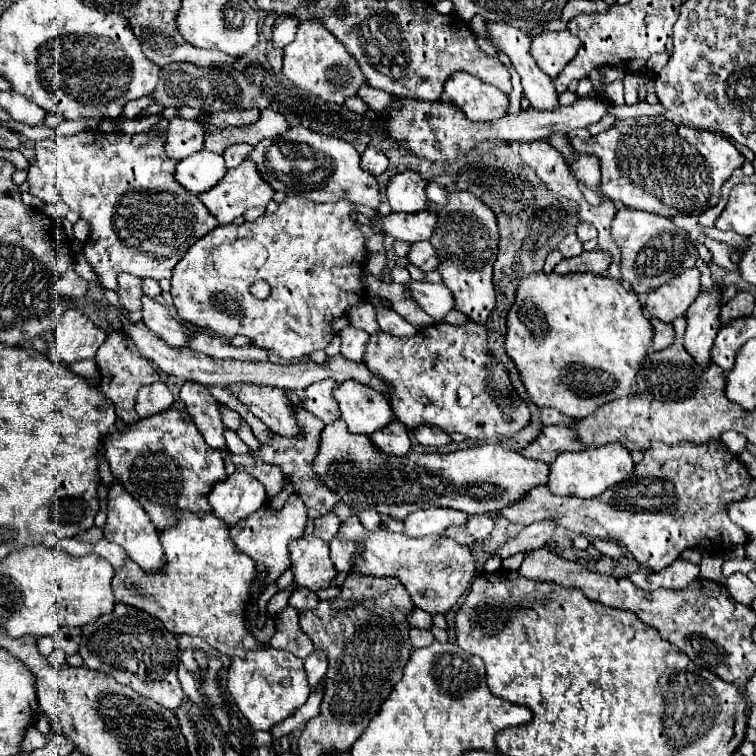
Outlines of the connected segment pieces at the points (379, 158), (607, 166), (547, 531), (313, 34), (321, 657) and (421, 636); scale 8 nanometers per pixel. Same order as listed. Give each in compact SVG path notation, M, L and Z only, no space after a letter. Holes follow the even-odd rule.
M368 150L362 154L362 168L366 168L368 172L372 172L374 176L380 176L386 172L386 166L388 166L388 158L378 152L378 150ZM378 168L378 170L374 170Z
M664 116L616 120L610 130L600 132L588 141L573 137L571 144L580 154L596 154L600 158L600 188L604 196L614 202L622 202L624 206L630 204L630 208L654 212L660 216L702 214L716 206L722 184L744 162L744 156L722 134L676 126Z
M552 522L530 524L520 534L516 534L510 540L506 540L494 554L506 558L506 556L512 556L512 554L518 554L518 552L528 552L532 548L544 546L546 540L552 536L552 530L554 530L554 524Z
M302 22L296 32L296 40L284 48L284 74L298 88L318 96L324 102L344 104L348 96L354 96L356 90L366 84L360 68L346 48L318 22Z
M314 650L308 658L306 658L306 664L304 664L306 672L308 672L308 680L310 680L310 688L314 688L322 676L326 674L326 668L328 668L328 656L324 650Z
M418 628L410 630L410 646L412 648L424 648L432 642L434 642L434 636L430 634L430 630L418 630Z

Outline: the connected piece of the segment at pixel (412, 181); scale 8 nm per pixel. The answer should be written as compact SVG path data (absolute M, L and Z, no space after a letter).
M406 170L402 174L396 174L390 178L386 186L386 198L394 212L422 212L426 204L426 180Z

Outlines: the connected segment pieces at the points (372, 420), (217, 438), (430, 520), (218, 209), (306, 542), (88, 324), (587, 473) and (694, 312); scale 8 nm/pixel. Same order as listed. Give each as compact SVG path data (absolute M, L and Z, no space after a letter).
M348 380L338 384L334 398L340 406L342 420L352 432L370 436L374 430L384 428L392 420L392 408L388 400L360 382Z
M186 382L180 390L180 398L184 400L186 410L194 418L194 424L204 436L206 444L212 448L224 450L226 444L224 444L222 416L218 412L218 402L208 392L208 388L196 382Z
M426 508L426 510L416 510L410 516L406 516L404 530L402 534L418 538L418 536L428 536L428 534L442 534L450 526L460 526L464 524L468 514L456 512L452 508Z
M244 160L240 166L228 170L228 172L224 174L224 178L222 178L216 186L212 186L210 190L200 192L200 194L196 194L196 196L198 196L200 202L208 208L208 212L218 220L218 224L220 224L220 226L226 226L226 224L232 224L232 220L234 220L236 216L244 214L248 208L252 208L252 206L266 206L266 204L272 200L274 190L272 190L270 184L266 184L266 182L260 178L260 174L258 174L258 170L256 170L256 164L252 164L252 160Z
M316 536L292 542L290 564L294 572L294 584L312 592L328 588L336 578L336 568L330 560L330 548Z
M70 308L60 316L60 324L54 332L52 350L58 352L66 364L94 358L96 350L106 342L106 332L98 328L80 310Z
M620 442L604 444L598 448L588 448L582 452L564 452L560 454L552 464L550 464L550 474L548 474L548 488L552 494L562 494L562 496L580 496L580 498L592 498L598 496L598 492L604 492L612 484L626 480L632 474L634 460Z
M716 288L712 292L700 292L700 296L686 312L684 348L704 370L712 362L710 350L720 330L720 322L718 322L718 314L722 306L720 296L722 296L722 288Z

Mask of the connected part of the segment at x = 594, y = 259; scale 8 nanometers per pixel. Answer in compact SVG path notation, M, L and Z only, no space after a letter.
M602 250L582 252L574 258L564 258L554 266L556 274L570 274L570 272L592 272L592 274L606 274L610 264L610 254Z

